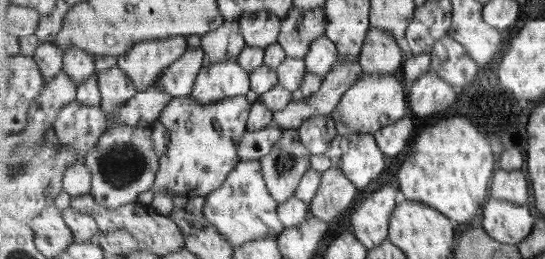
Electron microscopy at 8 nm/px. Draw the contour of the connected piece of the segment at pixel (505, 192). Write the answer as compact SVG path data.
M499 168L490 186L490 196L499 200L527 205L529 202L529 180L521 170L505 170Z

